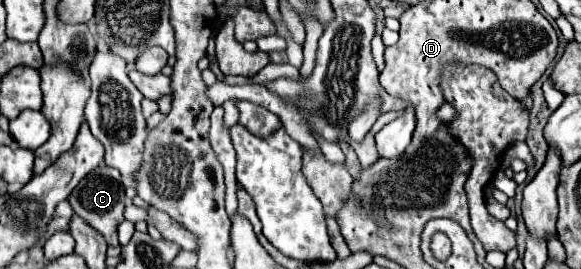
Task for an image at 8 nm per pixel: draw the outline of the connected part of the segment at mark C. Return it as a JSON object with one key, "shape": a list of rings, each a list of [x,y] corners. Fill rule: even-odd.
{"shape":[[[100,164],[72,190],[68,200],[70,200],[70,206],[72,206],[74,214],[80,216],[84,222],[88,222],[88,226],[98,230],[104,236],[108,246],[118,246],[116,228],[124,220],[122,212],[124,212],[124,202],[126,202],[124,186],[120,184],[120,172],[118,170]]]}

